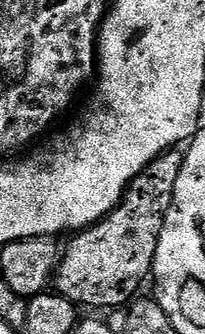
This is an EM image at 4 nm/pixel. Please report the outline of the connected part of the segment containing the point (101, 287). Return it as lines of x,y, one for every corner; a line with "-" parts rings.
180,149
163,151
157,159
150,161
138,177
124,191
120,203
104,219
100,219
92,227
86,227
83,231
73,234
72,239
63,248
60,261
56,264
56,270
52,276
50,287
55,294
69,299
77,308
84,307
120,307
131,304
137,298
140,286
152,274
152,262
158,249
158,241
162,237
162,225
168,216
168,210
172,204
174,185
178,185
178,173
182,173
185,152

